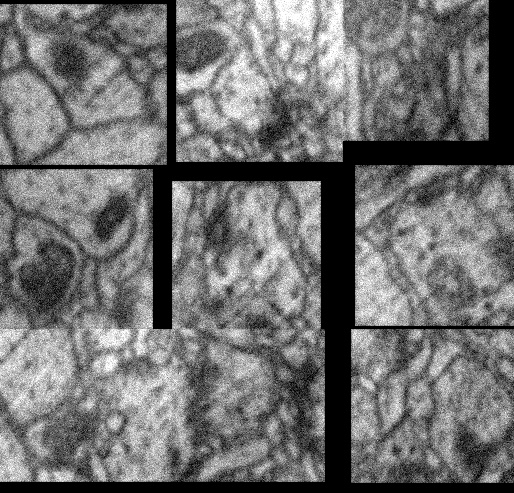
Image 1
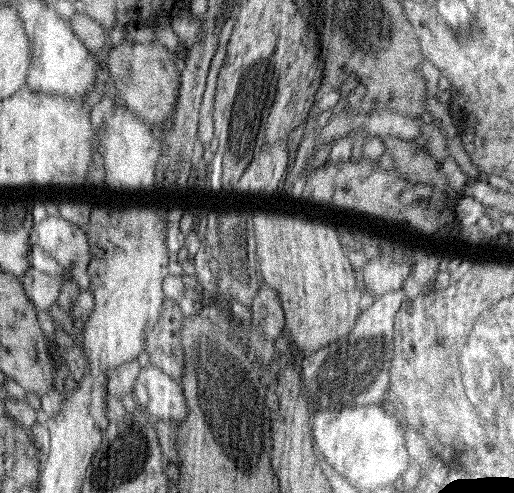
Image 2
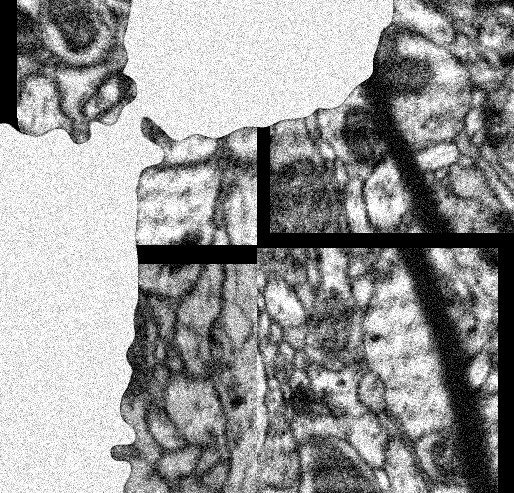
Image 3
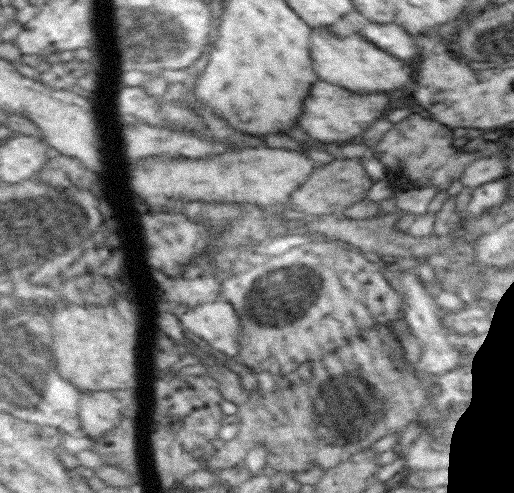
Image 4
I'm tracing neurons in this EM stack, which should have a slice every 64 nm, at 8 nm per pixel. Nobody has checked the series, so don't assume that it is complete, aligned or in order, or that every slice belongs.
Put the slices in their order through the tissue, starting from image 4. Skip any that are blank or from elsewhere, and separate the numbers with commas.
4, 2, 3, 1

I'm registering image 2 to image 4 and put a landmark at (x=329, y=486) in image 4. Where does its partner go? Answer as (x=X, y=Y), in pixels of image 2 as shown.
(x=442, y=58)

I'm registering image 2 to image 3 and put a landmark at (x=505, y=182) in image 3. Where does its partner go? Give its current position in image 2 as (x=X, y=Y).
(x=464, y=169)

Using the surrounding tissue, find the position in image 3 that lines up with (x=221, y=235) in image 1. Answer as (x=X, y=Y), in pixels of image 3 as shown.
(x=300, y=402)

